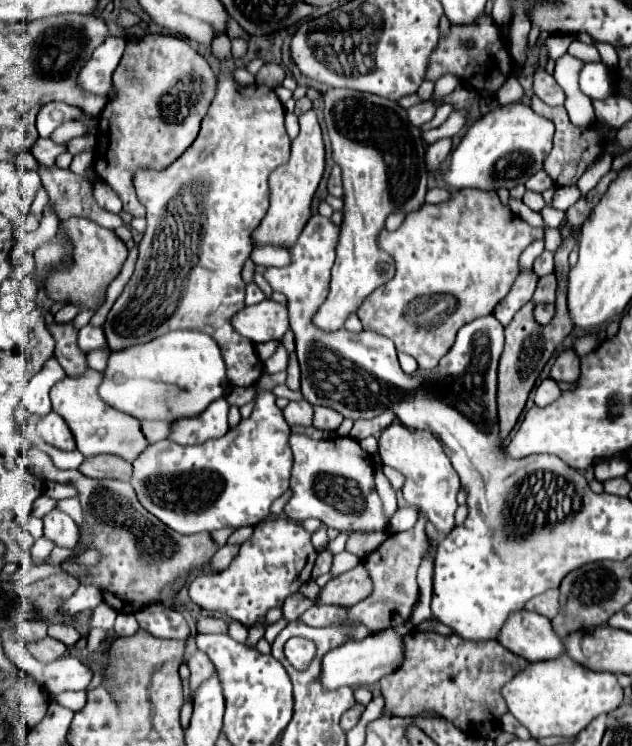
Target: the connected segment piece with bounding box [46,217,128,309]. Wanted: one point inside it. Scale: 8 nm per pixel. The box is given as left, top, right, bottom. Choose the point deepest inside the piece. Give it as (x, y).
(99, 255)

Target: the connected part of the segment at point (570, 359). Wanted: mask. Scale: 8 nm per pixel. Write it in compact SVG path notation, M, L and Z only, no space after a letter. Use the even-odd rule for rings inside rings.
M564 351L552 365L550 379L556 383L576 383L580 377L580 361L574 351Z

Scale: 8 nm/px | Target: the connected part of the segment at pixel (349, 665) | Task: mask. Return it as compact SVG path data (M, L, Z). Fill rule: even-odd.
M386 629L384 633L368 635L360 641L350 641L348 645L340 645L340 649L334 649L332 653L326 653L326 657L322 659L322 681L326 689L336 689L342 685L348 685L352 689L360 685L370 687L384 675L398 669L402 665L402 657L404 657L404 635Z

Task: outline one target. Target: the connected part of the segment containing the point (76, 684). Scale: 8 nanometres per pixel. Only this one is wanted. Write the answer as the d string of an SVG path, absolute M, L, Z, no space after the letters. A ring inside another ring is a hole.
M14 631L2 633L6 657L12 659L24 673L28 673L40 687L44 689L52 687L54 697L58 697L64 691L78 691L88 687L92 679L92 671L84 661L74 657L62 657L52 665L42 665L26 649L22 649L20 643L12 641L12 633Z

